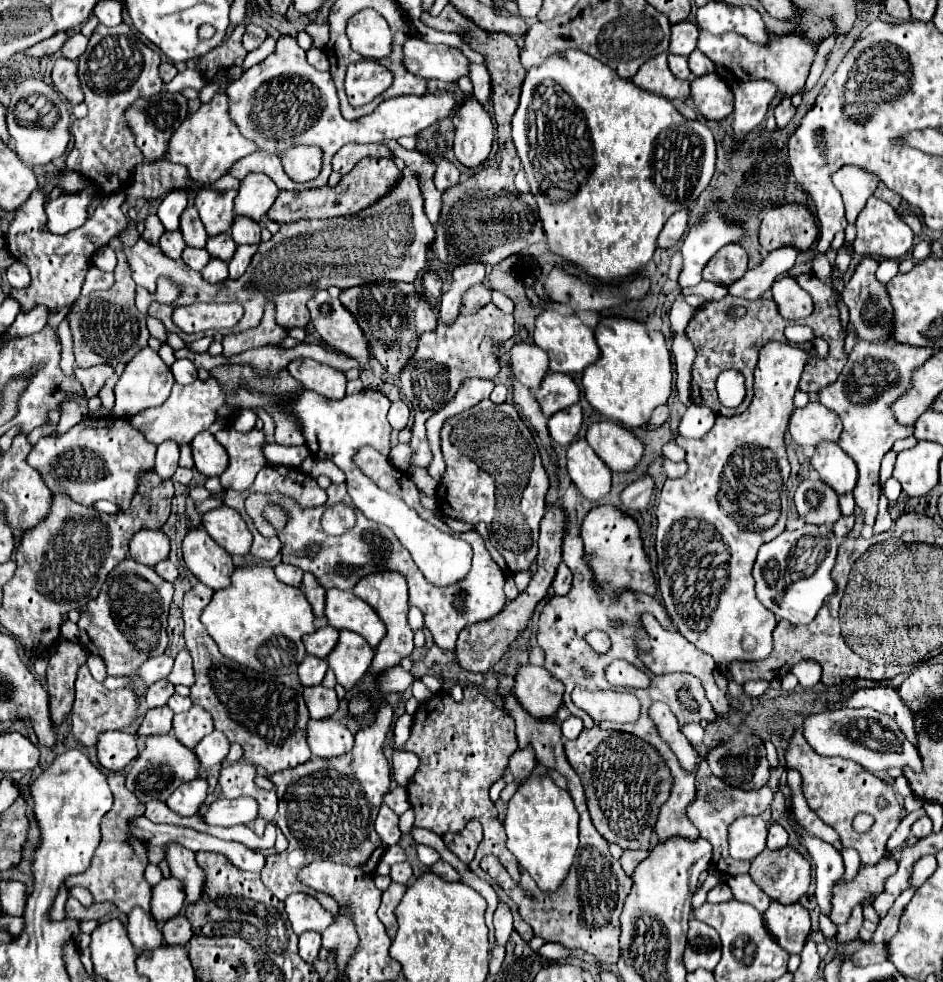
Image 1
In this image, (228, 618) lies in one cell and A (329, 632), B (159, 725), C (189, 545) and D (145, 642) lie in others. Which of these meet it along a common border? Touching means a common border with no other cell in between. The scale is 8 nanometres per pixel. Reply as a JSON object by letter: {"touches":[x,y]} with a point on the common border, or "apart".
{"A":{"touches":[302,638]},"B":"apart","C":{"touches":[230,580]},"D":"apart"}

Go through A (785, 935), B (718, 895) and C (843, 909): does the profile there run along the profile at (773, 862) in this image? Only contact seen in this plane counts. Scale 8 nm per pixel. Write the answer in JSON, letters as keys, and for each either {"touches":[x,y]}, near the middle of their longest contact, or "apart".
{"A":{"touches":[784,903]},"B":"apart","C":"apart"}

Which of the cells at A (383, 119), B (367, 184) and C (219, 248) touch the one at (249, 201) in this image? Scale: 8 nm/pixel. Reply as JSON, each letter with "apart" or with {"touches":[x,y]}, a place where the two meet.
{"A":{"touches":[262,173]},"B":{"touches":[273,203]},"C":"apart"}

